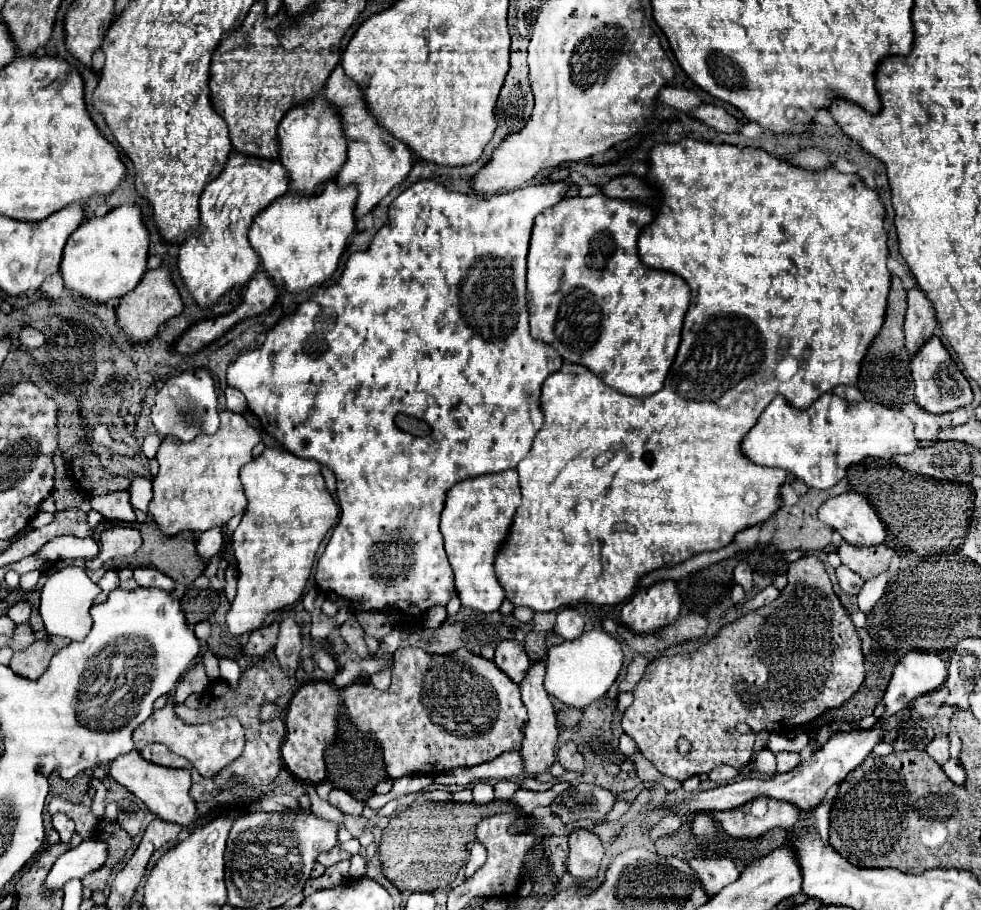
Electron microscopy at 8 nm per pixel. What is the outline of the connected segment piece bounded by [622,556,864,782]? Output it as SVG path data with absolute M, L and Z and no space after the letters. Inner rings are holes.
M804 556L790 564L788 584L772 604L724 626L718 636L700 644L694 652L652 660L644 678L636 684L634 702L626 708L622 718L622 730L636 742L640 754L662 774L682 782L722 764L738 770L752 756L756 732L784 732L790 726L808 724L822 712L840 708L858 692L862 682L864 654L848 610L834 594L824 564L816 556ZM740 722L746 722L750 732L738 732L736 726ZM678 738L690 740L692 748L688 756L680 756L676 752Z

